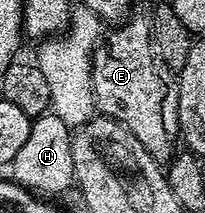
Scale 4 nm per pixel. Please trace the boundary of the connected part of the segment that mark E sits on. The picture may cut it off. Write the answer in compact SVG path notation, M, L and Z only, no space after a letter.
M129 20L121 24L117 33L112 33L103 42L102 48L95 54L92 63L92 86L96 108L103 116L113 117L122 123L136 136L138 143L146 147L146 151L157 161L164 163L177 152L178 138L180 137L180 123L178 121L178 87L176 86L177 74L162 63L157 57L147 24L140 21Z

